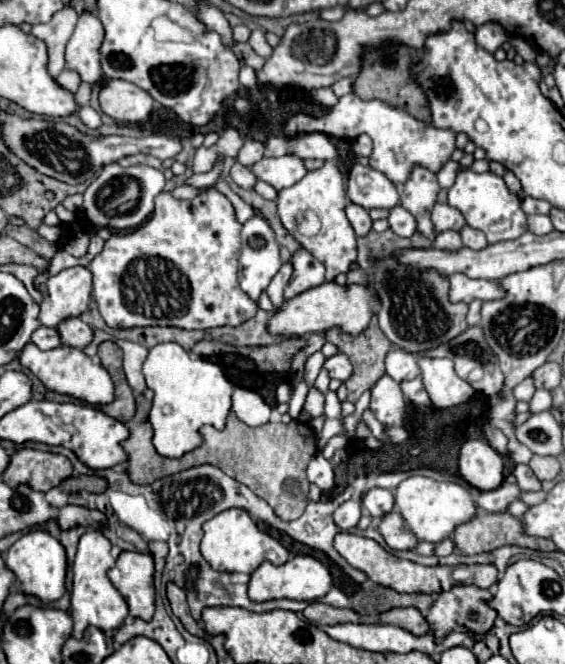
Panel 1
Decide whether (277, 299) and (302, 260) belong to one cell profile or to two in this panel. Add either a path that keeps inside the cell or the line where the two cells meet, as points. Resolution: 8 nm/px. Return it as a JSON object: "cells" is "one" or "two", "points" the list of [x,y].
{"cells":"two","points":[[285,300],[283,292],[293,273],[293,265],[291,262]]}

